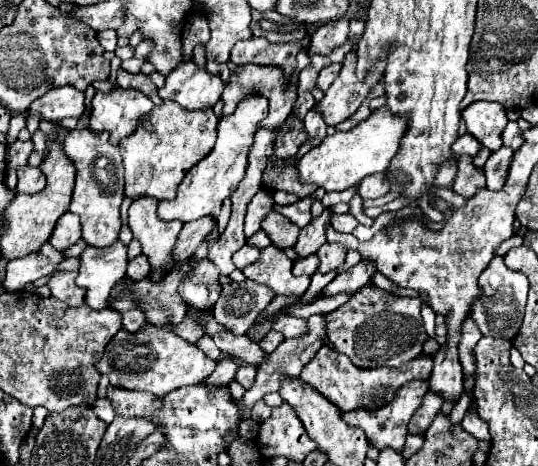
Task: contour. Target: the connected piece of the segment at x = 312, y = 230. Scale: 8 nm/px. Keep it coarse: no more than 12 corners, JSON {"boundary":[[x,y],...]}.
{"boundary":[[325,211],[301,229],[293,245],[297,259],[317,253],[327,241]]}

